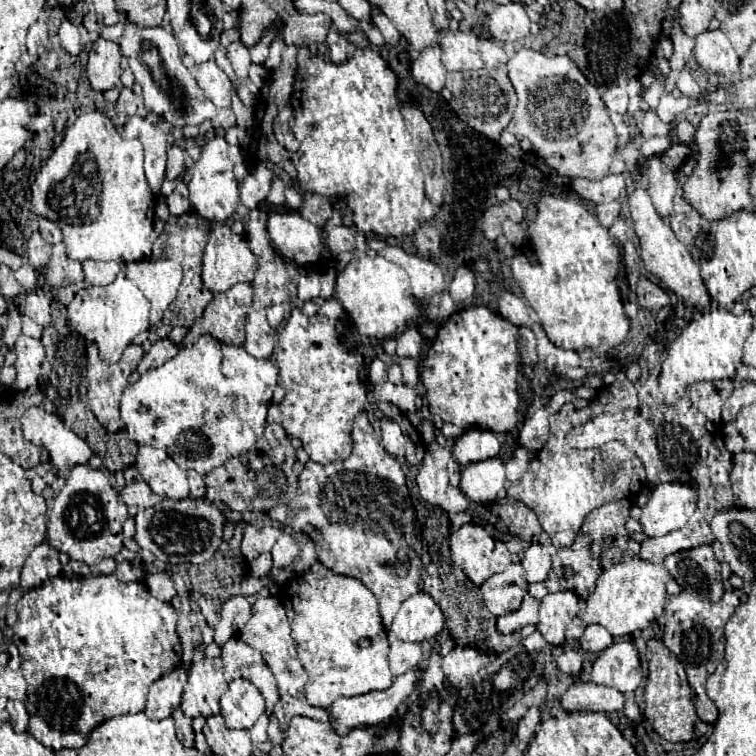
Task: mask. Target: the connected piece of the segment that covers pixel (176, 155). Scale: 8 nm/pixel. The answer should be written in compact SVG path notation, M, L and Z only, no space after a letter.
M171 145L167 151L167 169L165 169L165 179L177 179L183 173L183 153L177 145Z

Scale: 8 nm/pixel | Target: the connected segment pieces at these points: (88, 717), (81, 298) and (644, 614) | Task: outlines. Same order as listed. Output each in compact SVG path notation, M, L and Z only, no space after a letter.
M57 575L53 579L47 579L43 585L39 587L33 587L33 589L27 589L23 591L19 603L15 605L15 611L17 611L17 623L11 627L13 629L13 643L21 655L21 671L23 671L23 677L27 681L27 699L25 699L25 707L27 707L27 713L29 713L29 727L27 731L31 733L31 737L35 741L39 741L41 745L45 745L47 749L53 749L53 751L59 751L59 749L65 749L65 747L71 747L71 749L79 749L85 745L87 741L87 735L103 721L111 719L111 717L117 717L117 715L125 715L125 713L139 713L139 711L145 711L145 695L147 695L147 689L149 685L167 675L169 671L173 671L181 659L181 643L179 643L179 637L175 633L175 621L177 621L177 615L173 611L173 607L169 603L161 603L157 599L153 599L147 589L141 585L141 583L119 583L115 579L115 575L105 575L105 577L91 577L91 579L69 579L69 577L63 577L63 575Z
M119 273L115 281L109 283L107 287L77 289L67 305L67 323L81 337L95 343L99 357L105 363L117 363L121 359L121 351L131 343L131 339L141 331L149 329L147 315L149 315L147 299L123 273Z
M639 555L629 561L611 565L595 583L595 591L587 597L587 609L583 613L585 625L599 623L611 637L625 637L635 631L647 629L655 619L663 615L665 605L665 585L671 579L671 573L661 563L651 563Z

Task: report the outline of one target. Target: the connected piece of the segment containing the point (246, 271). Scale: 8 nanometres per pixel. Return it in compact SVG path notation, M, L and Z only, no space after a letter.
M219 223L211 227L211 233L207 237L207 245L201 257L201 283L211 293L227 291L235 283L251 283L255 277L255 255L249 251L247 241L241 235L235 235L229 225Z

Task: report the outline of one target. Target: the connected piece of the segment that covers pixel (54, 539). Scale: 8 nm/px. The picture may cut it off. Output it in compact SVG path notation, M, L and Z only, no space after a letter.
M75 465L65 487L57 493L47 519L49 543L69 559L95 565L105 557L115 557L123 545L121 523L127 519L127 507L119 501L107 475L87 465Z

